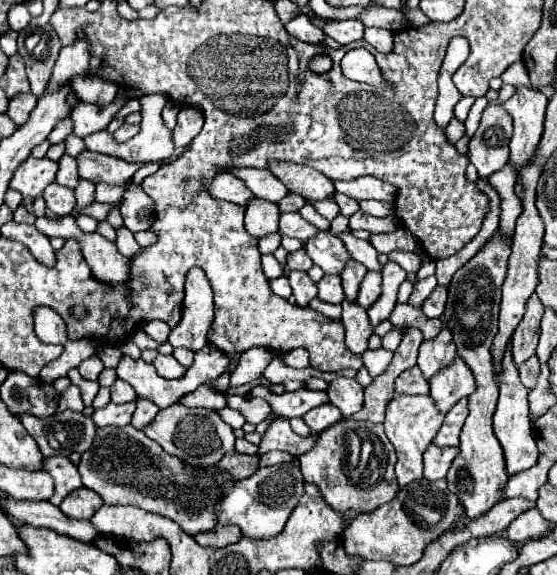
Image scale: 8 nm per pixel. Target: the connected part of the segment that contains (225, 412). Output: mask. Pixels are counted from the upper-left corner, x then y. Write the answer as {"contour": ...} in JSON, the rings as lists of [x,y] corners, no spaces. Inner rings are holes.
{"contour":[[[223,408],[223,410],[219,410],[219,414],[221,414],[221,418],[223,418],[233,430],[237,430],[237,428],[241,428],[241,426],[245,424],[245,418],[243,418],[237,410],[233,410],[233,408]]]}

